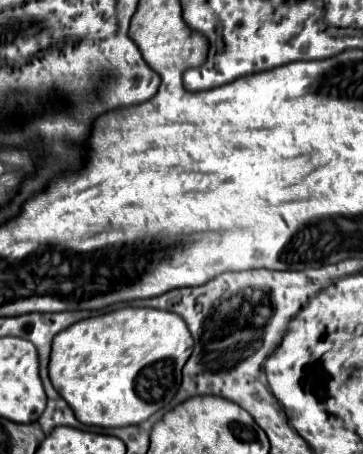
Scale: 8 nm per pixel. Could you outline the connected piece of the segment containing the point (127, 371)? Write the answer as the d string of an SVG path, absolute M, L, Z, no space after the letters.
M120 308L98 314L62 330L52 344L50 380L56 392L72 406L76 418L86 426L116 428L148 420L156 410L170 404L182 380L182 366L192 354L192 336L186 322L174 312L154 308Z

